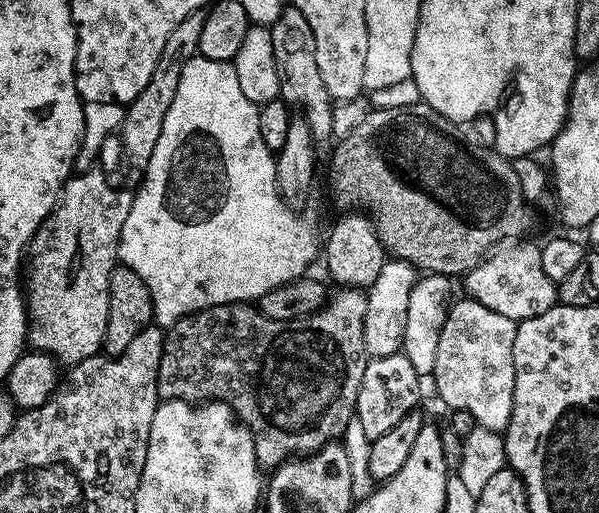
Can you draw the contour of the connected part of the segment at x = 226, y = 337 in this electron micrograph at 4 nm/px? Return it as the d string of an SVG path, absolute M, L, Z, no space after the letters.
M345 287L335 292L324 303L317 313L307 315L303 319L293 321L273 321L260 313L258 306L251 303L226 303L209 309L201 309L183 319L176 319L173 326L166 328L163 336L163 352L161 365L157 377L157 389L160 400L184 399L187 403L202 403L204 401L218 401L228 403L235 411L240 423L251 430L251 438L255 441L255 456L260 468L274 469L286 463L287 460L304 455L314 455L327 443L342 440L346 433L346 426L355 417L355 402L357 389L361 389L361 377L365 377L365 365L369 358L365 349L365 309L367 308L367 292L357 287Z

